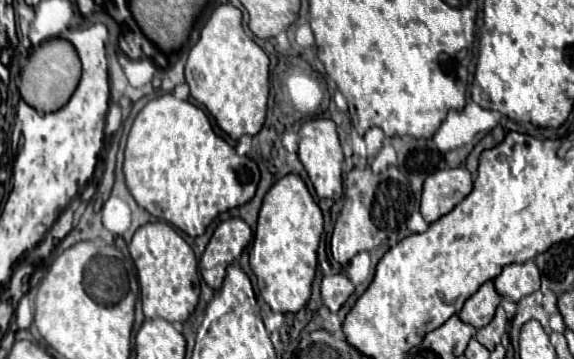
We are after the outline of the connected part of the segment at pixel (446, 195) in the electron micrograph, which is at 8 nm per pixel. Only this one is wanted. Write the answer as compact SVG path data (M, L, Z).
M446 167L426 177L420 213L426 223L434 223L452 211L472 191L472 175L466 167Z

